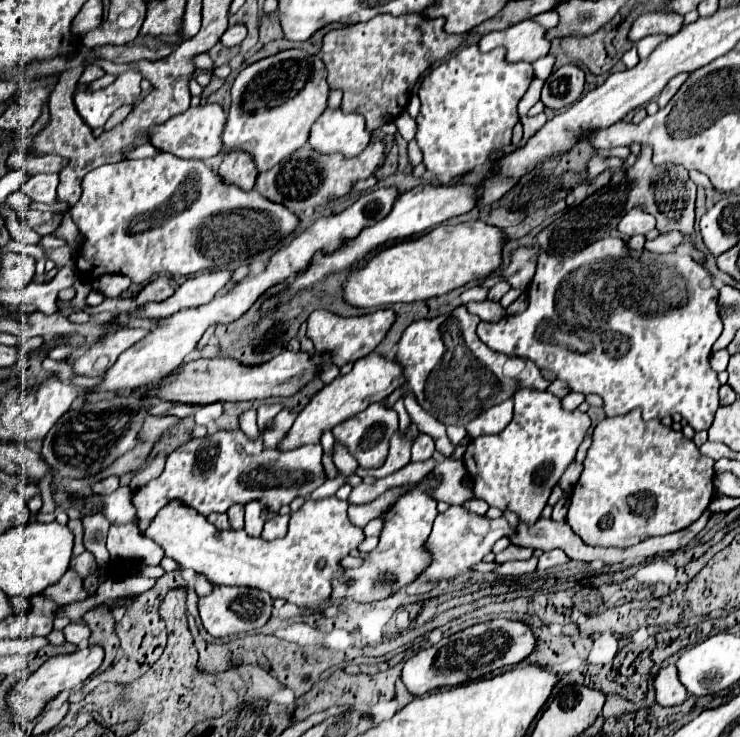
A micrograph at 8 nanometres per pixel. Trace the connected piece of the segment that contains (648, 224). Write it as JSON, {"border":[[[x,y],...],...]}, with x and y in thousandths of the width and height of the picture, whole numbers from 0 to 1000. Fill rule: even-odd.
{"border":[[[857,282],[851,285],[835,304],[835,312],[843,318],[843,320],[857,320],[857,318],[876,318],[878,312],[886,309],[886,299],[881,290],[865,285],[865,282]]]}

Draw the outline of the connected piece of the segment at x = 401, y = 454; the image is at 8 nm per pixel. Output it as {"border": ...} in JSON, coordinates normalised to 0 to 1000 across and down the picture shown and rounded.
{"border":[[[557,575],[554,578],[554,586],[549,594],[541,594],[541,589],[535,594],[530,594],[527,600],[527,616],[519,627],[516,635],[495,638],[488,632],[484,632],[481,638],[481,645],[493,649],[493,647],[505,647],[508,650],[519,649],[535,638],[541,638],[543,632],[549,632],[554,627],[554,602],[557,602],[557,592],[565,589],[565,581]]]}

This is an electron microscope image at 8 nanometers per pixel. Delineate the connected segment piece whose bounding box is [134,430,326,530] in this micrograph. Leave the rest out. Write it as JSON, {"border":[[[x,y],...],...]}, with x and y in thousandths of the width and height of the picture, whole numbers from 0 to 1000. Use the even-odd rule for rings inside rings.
{"border":[[[295,583],[273,597],[262,594],[238,608],[227,619],[222,640],[181,668],[181,684],[186,689],[189,719],[195,719],[205,700],[211,700],[211,695],[232,676],[249,678],[276,700],[305,695],[314,684],[335,684],[343,676],[349,676],[365,695],[376,695],[378,687],[392,684],[397,676],[419,673],[438,654],[441,638],[435,632],[432,602],[381,613],[373,608],[357,608],[351,594],[338,600],[327,583]]]}

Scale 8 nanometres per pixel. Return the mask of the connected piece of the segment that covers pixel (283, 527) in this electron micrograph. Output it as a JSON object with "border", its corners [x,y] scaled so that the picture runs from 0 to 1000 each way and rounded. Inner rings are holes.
{"border":[[[378,697],[365,700],[365,703],[359,706],[359,711],[357,711],[354,730],[357,730],[357,733],[384,730],[386,722],[389,722],[389,706],[392,706],[392,697],[386,697],[386,700],[378,700]]]}

